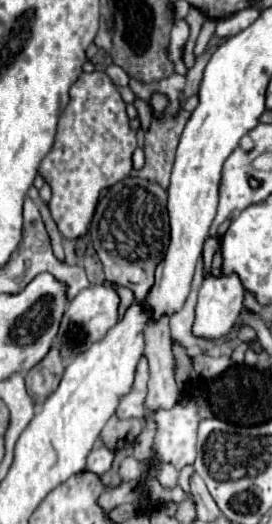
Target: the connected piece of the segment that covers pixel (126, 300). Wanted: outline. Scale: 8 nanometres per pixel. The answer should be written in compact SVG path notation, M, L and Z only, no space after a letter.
M113 284L113 288L115 288L115 292L119 294L119 298L121 298L121 304L119 304L119 316L123 316L125 314L125 310L133 304L133 292L129 290L129 288L125 288L125 286L121 286L121 284Z

